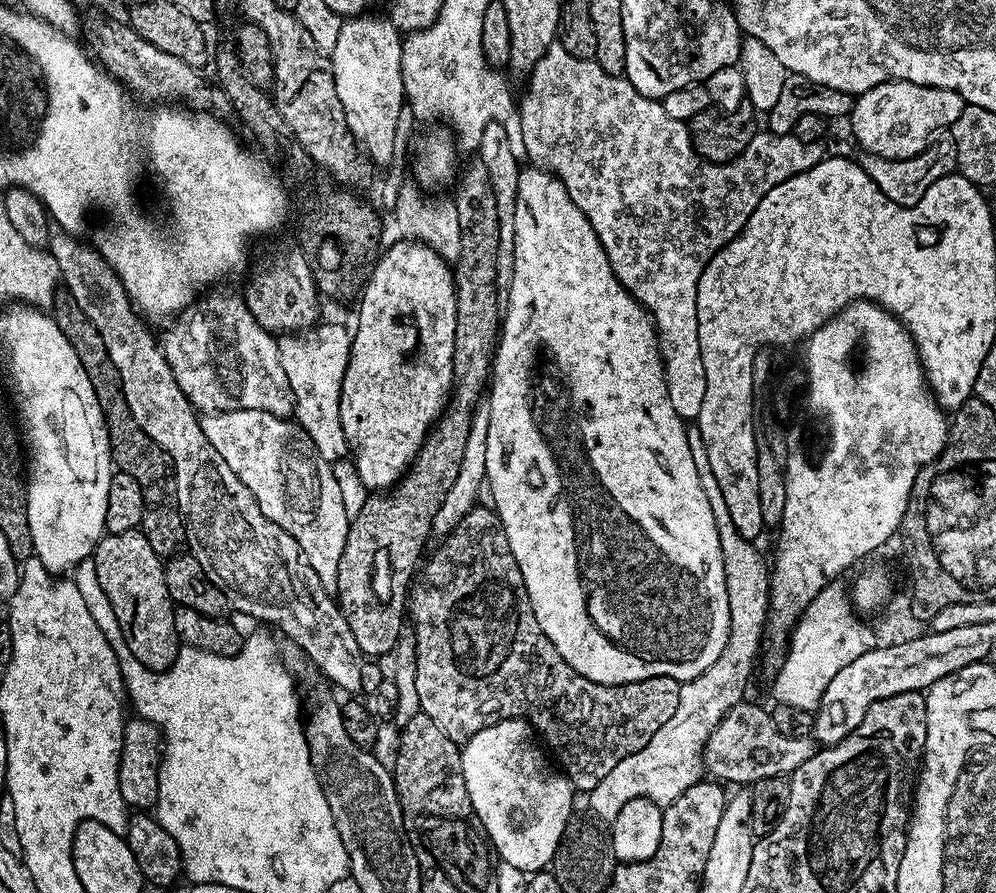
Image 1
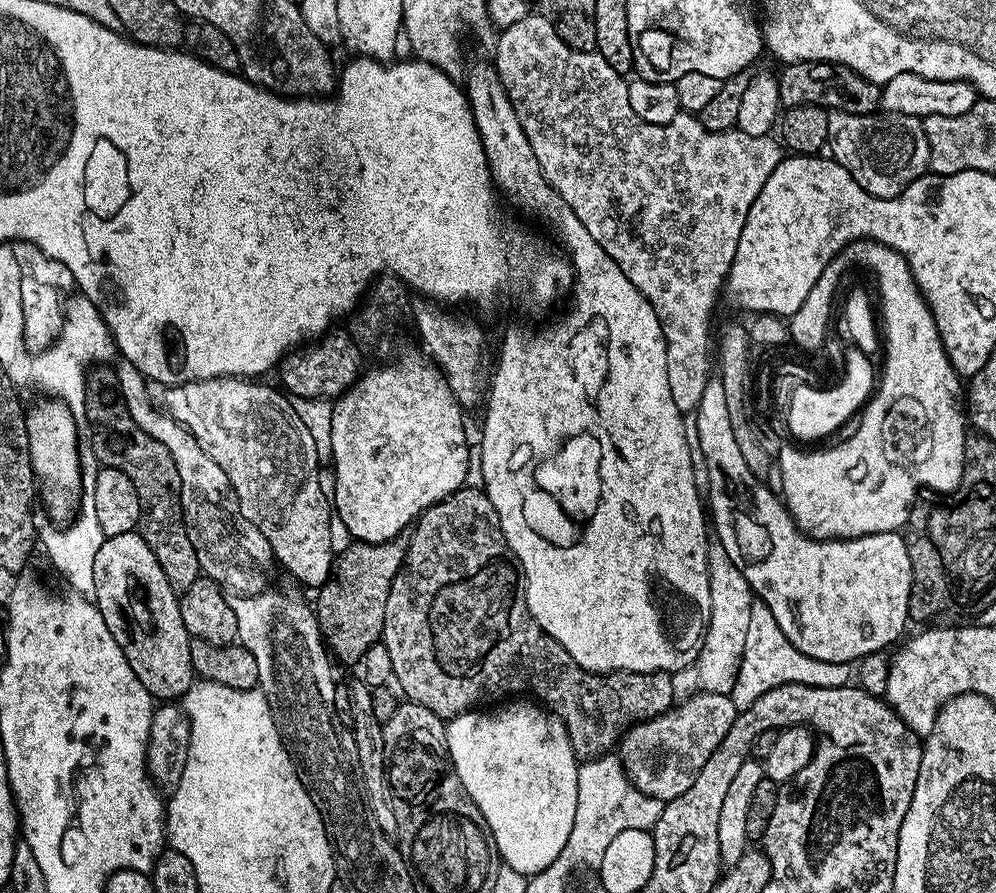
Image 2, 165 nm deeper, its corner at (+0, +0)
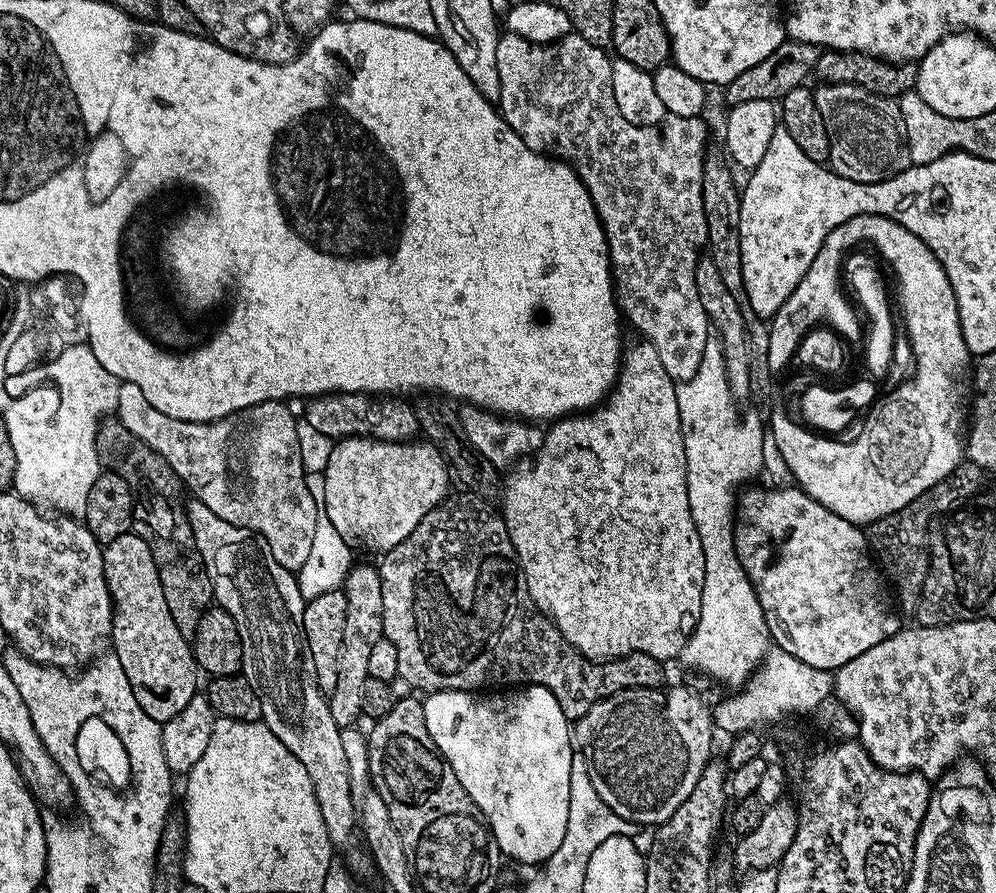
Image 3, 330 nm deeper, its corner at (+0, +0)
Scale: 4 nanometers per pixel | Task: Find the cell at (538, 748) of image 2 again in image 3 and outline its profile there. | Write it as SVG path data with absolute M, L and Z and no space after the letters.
M537 684L517 687L515 690L496 690L493 696L484 696L488 694L477 694L471 692L430 692L423 697L424 717L426 718L426 730L430 730L430 738L434 738L434 746L440 751L441 756L448 765L454 770L458 782L470 794L470 798L482 810L484 820L486 821L493 840L499 846L501 853L512 860L521 860L524 864L533 864L539 866L545 860L562 846L562 838L566 838L566 822L570 822L570 766L572 765L572 754L574 751L574 732L570 727L570 722L558 706L558 698L550 694Z

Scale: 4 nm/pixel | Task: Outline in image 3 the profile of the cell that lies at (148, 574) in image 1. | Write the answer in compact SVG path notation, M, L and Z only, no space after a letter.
M129 530L114 538L114 542L103 545L103 549L104 577L112 599L111 651L116 653L118 662L122 662L122 670L126 670L126 678L134 690L134 698L138 698L138 706L142 706L142 710L155 720L163 722L174 718L174 714L179 714L190 698L198 695L198 669L189 637L183 636L178 626L174 626L174 618L170 618L170 606L166 606L166 598L162 594L158 566L154 566L154 554L150 554L147 542Z

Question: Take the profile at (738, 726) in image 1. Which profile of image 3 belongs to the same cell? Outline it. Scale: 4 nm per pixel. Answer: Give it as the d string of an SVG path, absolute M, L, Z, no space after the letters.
M624 688L621 692L616 692L613 696L607 696L605 700L599 700L585 716L581 716L574 724L574 744L584 755L584 761L588 763L588 777L590 782L594 782L594 790L598 790L598 798L614 810L622 818L632 821L637 826L659 826L668 821L670 810L677 808L686 798L690 798L690 790L698 782L702 770L708 765L712 748L712 732L714 733L714 712L711 707L707 708L694 693L688 688L672 688L668 693L660 688Z

